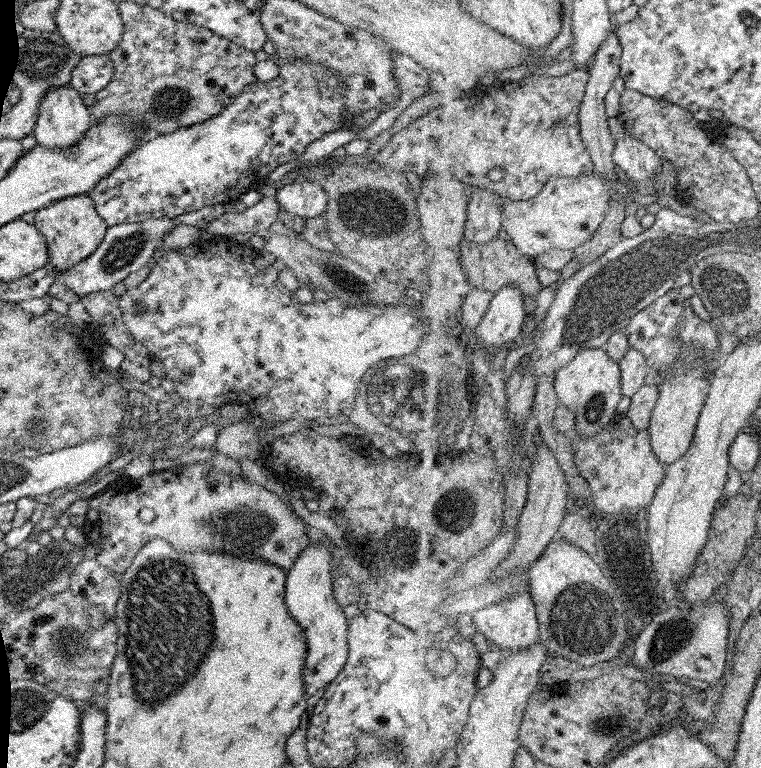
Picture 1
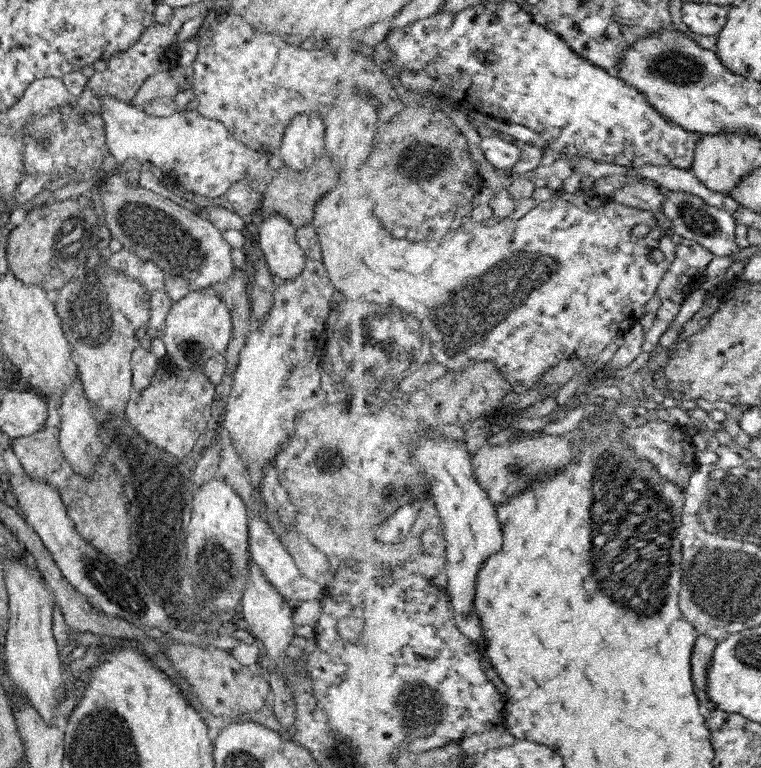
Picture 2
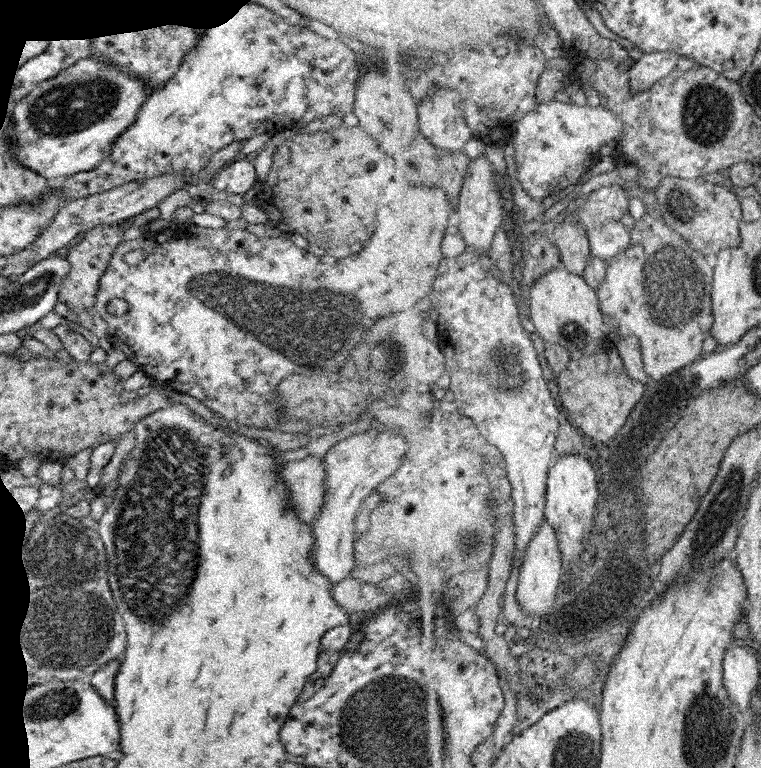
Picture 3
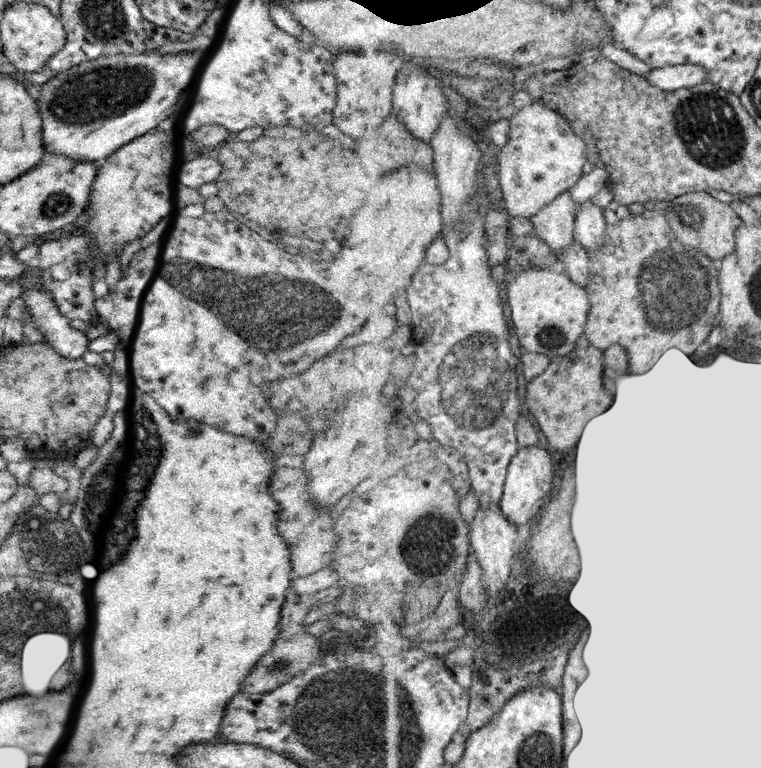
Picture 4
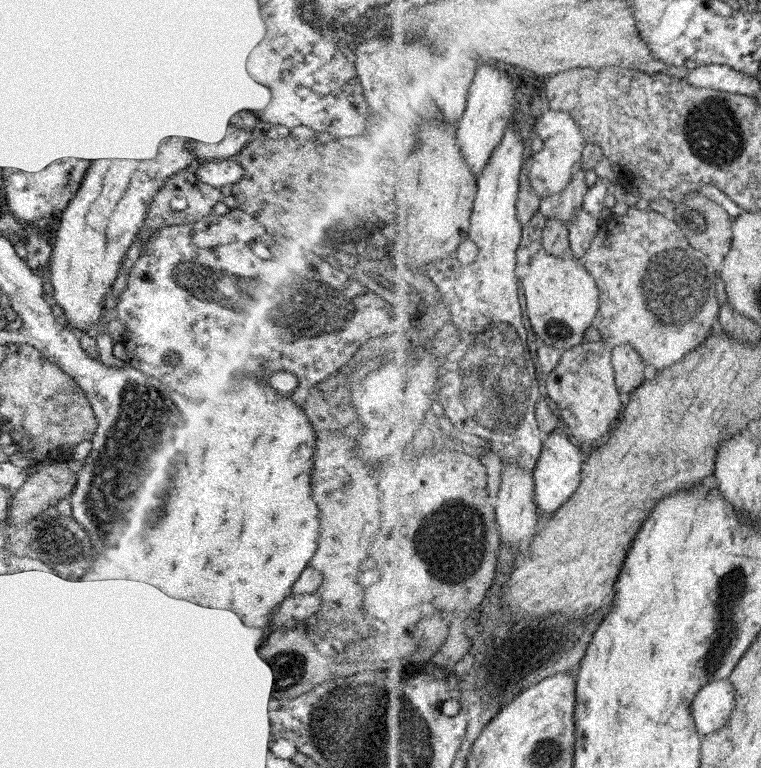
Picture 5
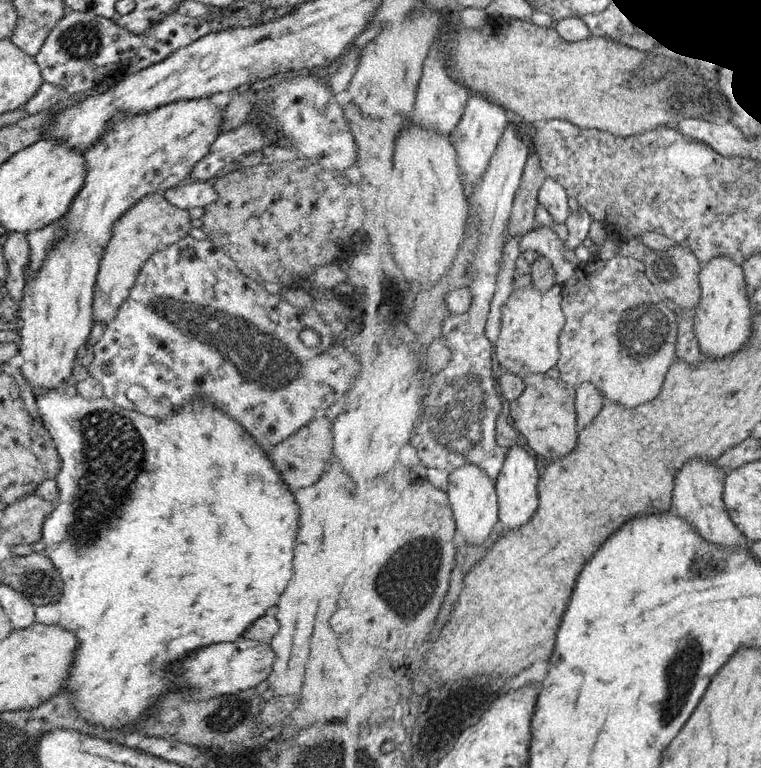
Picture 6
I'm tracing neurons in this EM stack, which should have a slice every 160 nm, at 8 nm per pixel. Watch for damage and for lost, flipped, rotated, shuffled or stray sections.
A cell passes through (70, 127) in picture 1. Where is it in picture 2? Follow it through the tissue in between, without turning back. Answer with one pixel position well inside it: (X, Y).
(745, 41)

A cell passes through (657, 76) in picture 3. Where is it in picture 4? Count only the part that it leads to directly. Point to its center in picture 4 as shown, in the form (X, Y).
(672, 79)

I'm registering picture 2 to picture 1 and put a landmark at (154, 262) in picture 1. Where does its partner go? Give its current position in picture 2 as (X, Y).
(644, 210)

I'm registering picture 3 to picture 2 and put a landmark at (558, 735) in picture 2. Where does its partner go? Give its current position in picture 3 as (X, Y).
(252, 762)

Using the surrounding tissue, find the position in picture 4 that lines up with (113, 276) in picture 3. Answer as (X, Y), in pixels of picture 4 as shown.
(114, 268)

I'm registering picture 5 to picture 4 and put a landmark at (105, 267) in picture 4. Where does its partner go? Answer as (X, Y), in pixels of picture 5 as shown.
(92, 261)

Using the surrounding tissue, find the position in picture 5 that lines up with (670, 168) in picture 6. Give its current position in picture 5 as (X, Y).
(701, 111)

